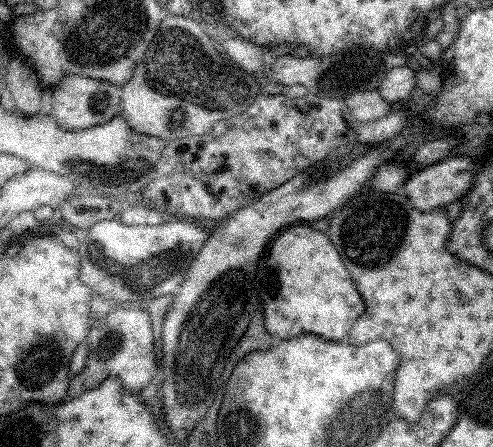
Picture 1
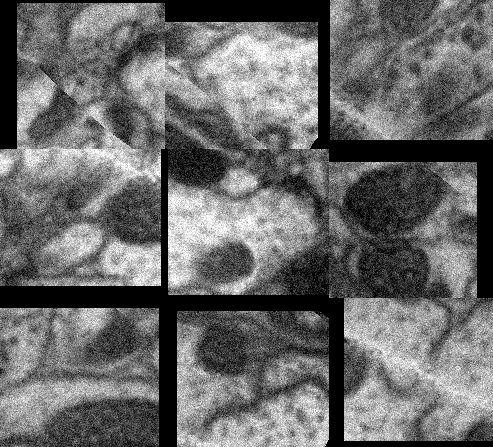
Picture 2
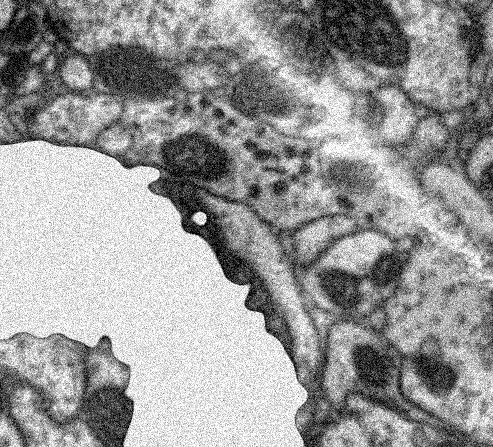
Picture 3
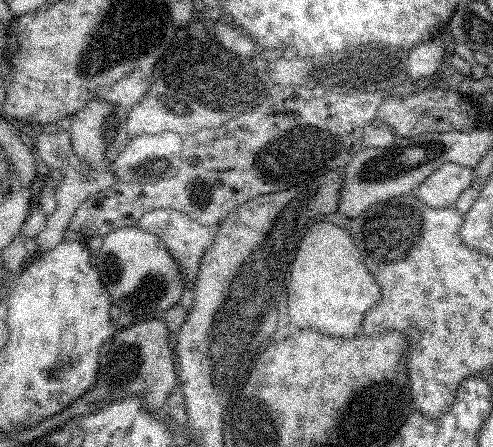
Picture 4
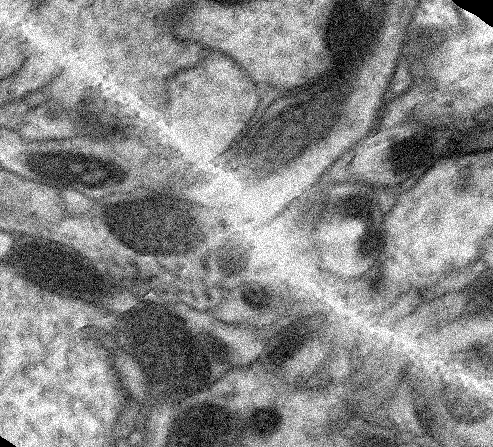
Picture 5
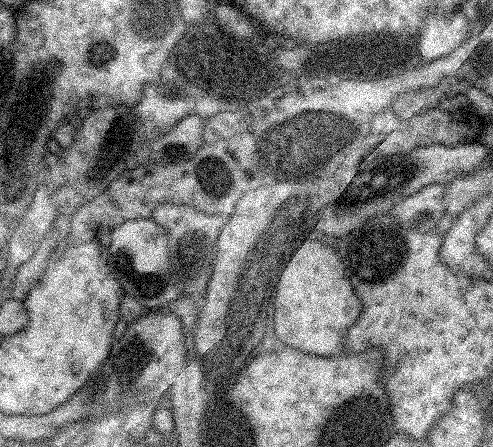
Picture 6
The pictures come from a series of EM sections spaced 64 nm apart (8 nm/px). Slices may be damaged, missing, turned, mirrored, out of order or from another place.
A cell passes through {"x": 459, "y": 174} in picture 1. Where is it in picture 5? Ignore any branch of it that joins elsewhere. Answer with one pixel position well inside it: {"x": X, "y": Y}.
{"x": 52, "y": 120}

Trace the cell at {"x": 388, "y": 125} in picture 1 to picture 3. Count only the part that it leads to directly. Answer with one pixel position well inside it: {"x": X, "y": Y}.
{"x": 117, "y": 141}

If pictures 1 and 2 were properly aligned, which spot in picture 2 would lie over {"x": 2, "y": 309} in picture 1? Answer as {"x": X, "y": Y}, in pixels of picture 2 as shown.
{"x": 193, "y": 204}

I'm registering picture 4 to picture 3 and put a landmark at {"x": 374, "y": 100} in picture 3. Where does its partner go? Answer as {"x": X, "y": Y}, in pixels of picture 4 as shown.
{"x": 112, "y": 106}

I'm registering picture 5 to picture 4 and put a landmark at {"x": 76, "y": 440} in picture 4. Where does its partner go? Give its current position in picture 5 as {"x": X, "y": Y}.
{"x": 482, "y": 116}

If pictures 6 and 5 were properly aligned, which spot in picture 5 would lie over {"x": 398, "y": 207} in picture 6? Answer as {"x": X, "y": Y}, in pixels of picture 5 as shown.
{"x": 72, "y": 135}

